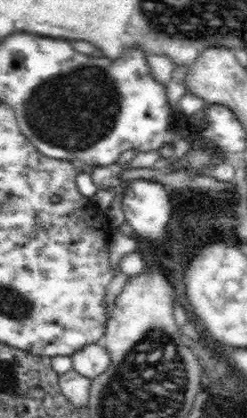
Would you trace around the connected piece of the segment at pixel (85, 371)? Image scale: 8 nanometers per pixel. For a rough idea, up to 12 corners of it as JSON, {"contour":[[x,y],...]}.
{"contour":[[103,343],[71,356],[73,368],[90,379],[103,374],[111,359]]}

